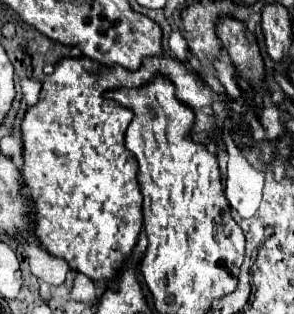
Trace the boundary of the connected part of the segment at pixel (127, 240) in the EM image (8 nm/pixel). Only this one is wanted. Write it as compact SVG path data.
M68 57L60 61L60 67L56 67L54 73L44 77L40 99L36 105L28 107L20 125L24 141L24 167L20 171L24 175L22 193L32 209L32 233L40 241L42 249L46 249L54 257L64 259L72 271L84 273L98 283L108 283L112 277L116 277L116 271L120 269L124 259L130 257L142 229L142 193L136 177L138 167L134 155L124 147L124 133L128 123L132 121L132 111L120 107L112 99L106 99L104 91L118 87L141 87L156 73L164 73L166 77L170 77L176 85L178 99L196 111L194 139L200 143L210 143L216 133L212 101L222 101L222 97L212 93L208 87L198 85L196 77L184 67L184 63L178 63L172 57L148 57L135 72L124 71L122 67L104 67L90 61L88 57Z

